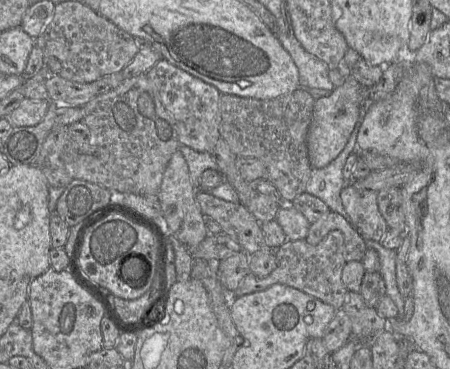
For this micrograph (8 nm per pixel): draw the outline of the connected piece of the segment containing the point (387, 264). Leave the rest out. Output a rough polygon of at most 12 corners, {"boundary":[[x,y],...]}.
{"boundary":[[365,240],[367,249],[377,251],[380,273],[388,295],[404,317],[405,299],[397,285],[397,250],[378,241]]}

